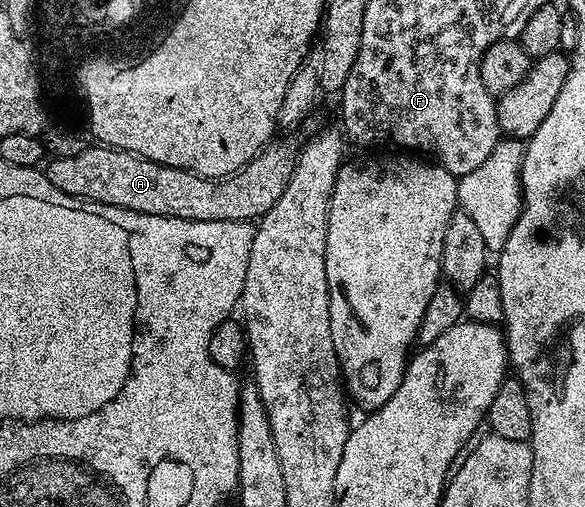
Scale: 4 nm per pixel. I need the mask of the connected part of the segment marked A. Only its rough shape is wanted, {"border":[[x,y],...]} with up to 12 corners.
{"border":[[269,143],[210,178],[109,146],[52,158],[62,196],[139,214],[253,221],[297,149]]}

